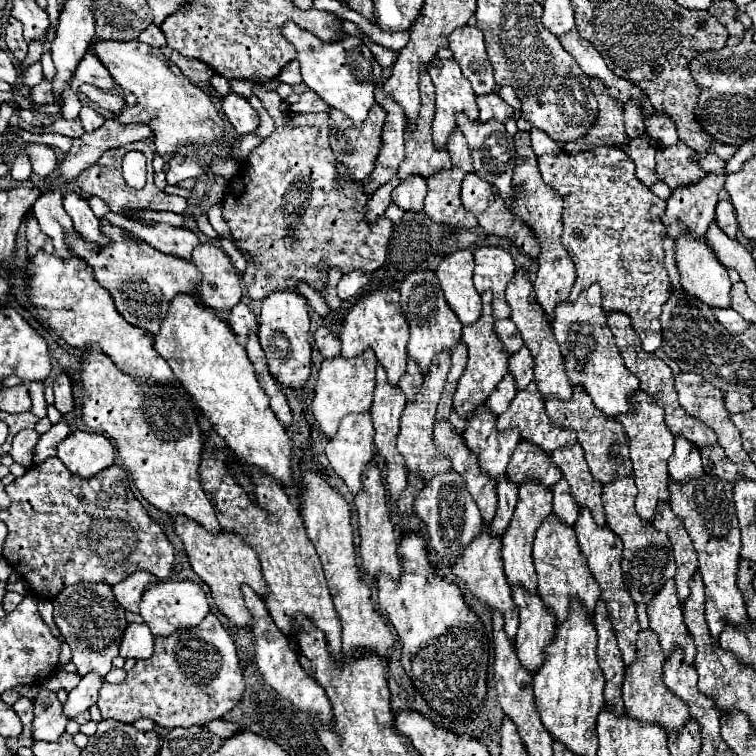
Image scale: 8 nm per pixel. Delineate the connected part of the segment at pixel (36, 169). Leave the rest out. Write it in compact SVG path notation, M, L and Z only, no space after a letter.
M27 142L25 144L25 152L31 160L33 166L33 174L37 174L39 180L47 180L55 168L57 168L57 158L51 146L39 144L39 142Z

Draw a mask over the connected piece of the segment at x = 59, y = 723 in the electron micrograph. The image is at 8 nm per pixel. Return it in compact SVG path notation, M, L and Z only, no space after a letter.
M45 688L39 690L35 698L35 722L33 722L33 740L57 740L67 726L69 718L63 714L63 704L57 700L55 692Z

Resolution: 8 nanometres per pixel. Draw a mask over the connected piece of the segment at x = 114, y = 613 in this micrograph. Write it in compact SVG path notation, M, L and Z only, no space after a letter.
M105 582L73 584L53 600L53 608L55 622L73 652L73 664L77 666L77 672L85 676L87 672L95 670L99 676L105 676L111 670L111 660L119 654L119 644L127 626L125 610L115 600L111 586Z

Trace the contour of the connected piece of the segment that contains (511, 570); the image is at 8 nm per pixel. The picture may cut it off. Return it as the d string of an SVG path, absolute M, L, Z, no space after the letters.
M527 480L519 486L519 498L517 498L517 506L515 506L515 514L509 522L509 528L503 534L503 564L505 564L505 574L509 584L521 584L525 586L529 592L537 592L537 572L533 566L533 556L531 556L531 548L533 548L533 538L535 538L535 530L537 526L551 514L551 488L543 486L537 480Z

